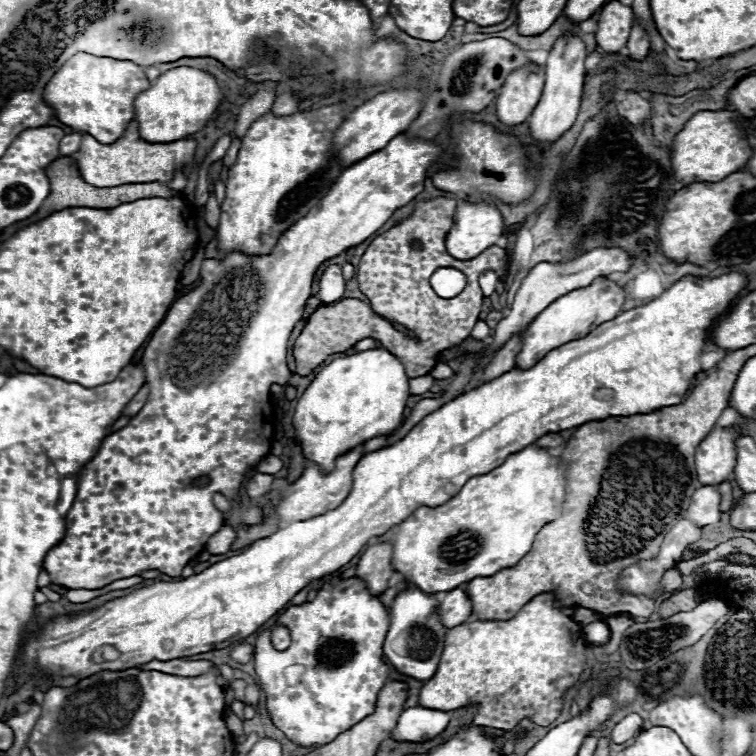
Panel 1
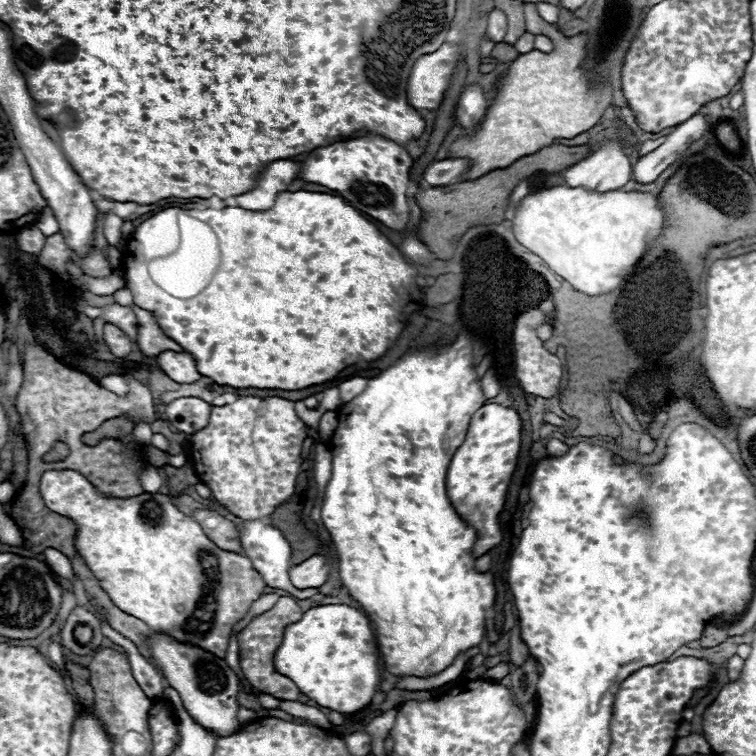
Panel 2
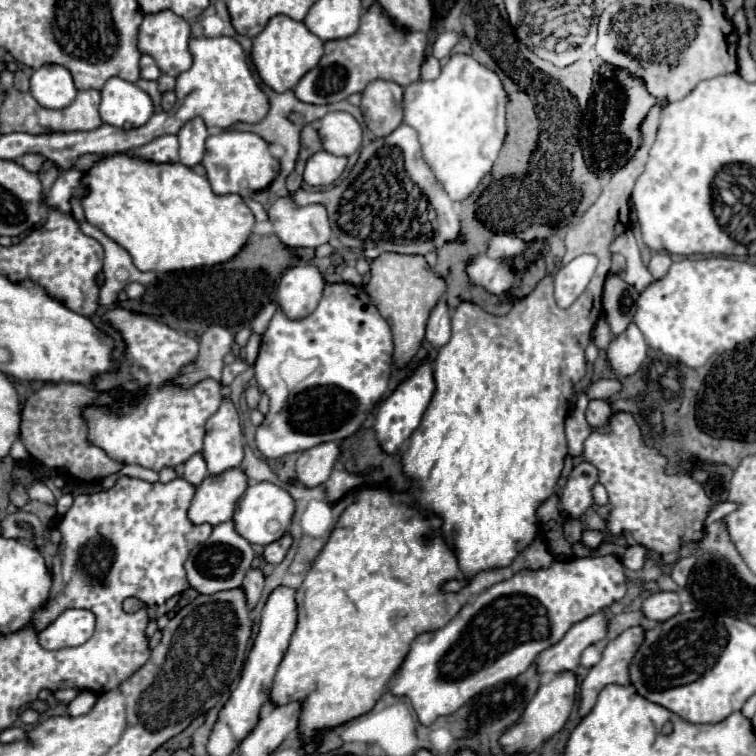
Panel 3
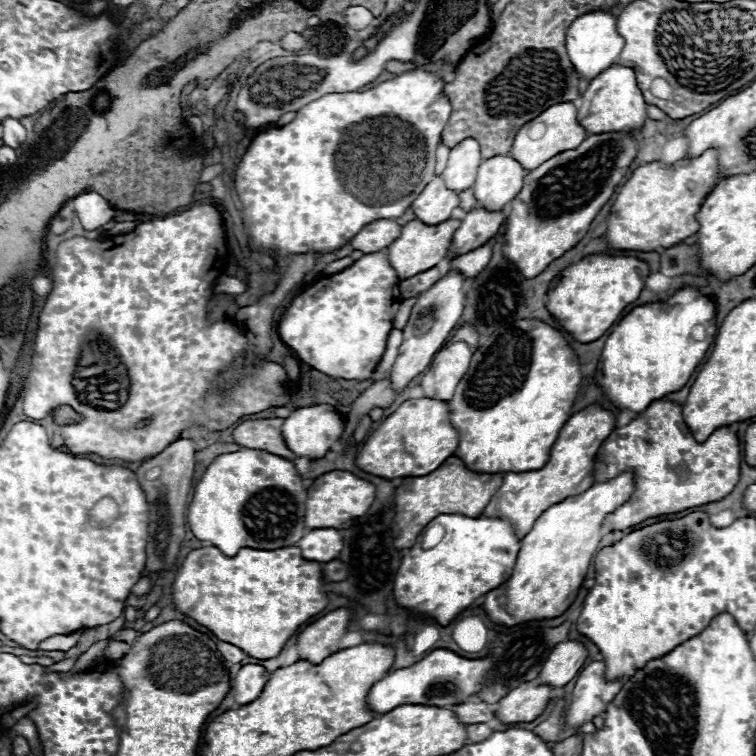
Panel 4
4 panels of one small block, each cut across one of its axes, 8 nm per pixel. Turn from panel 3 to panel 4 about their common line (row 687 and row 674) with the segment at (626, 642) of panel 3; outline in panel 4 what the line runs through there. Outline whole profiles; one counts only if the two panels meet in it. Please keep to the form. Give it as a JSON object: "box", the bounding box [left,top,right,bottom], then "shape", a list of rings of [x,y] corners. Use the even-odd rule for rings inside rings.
{"box":[566,662,626,734],"shape":[[[604,662],[588,664],[574,686],[566,722],[576,730],[576,734],[580,734],[580,726],[584,722],[592,722],[594,716],[606,710],[606,704],[614,698],[614,694],[618,694],[622,682],[626,680],[626,678],[606,680],[604,668],[606,668]]]}

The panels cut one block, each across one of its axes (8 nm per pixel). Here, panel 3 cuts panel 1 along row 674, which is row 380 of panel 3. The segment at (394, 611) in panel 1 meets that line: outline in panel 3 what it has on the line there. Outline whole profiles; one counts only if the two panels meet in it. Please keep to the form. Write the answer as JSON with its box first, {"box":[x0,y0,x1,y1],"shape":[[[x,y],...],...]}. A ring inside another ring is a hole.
{"box":[374,360,434,456],"shape":[[[424,360],[412,378],[408,378],[406,382],[402,382],[390,398],[386,398],[380,406],[378,406],[378,414],[376,414],[376,422],[374,422],[374,432],[376,432],[376,440],[382,448],[384,454],[396,456],[402,452],[404,444],[408,442],[408,438],[412,436],[414,428],[418,428],[418,420],[422,418],[422,412],[426,410],[426,404],[430,402],[430,396],[434,394],[434,378],[432,378],[432,366],[430,360]]]}

